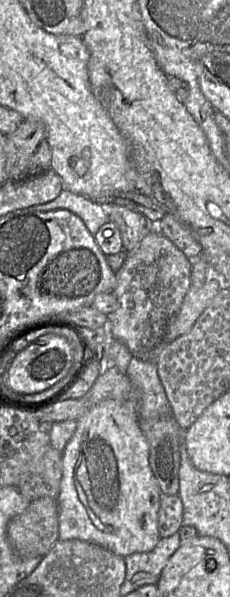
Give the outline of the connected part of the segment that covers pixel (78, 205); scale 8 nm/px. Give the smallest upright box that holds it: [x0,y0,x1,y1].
[31,189,110,236]

